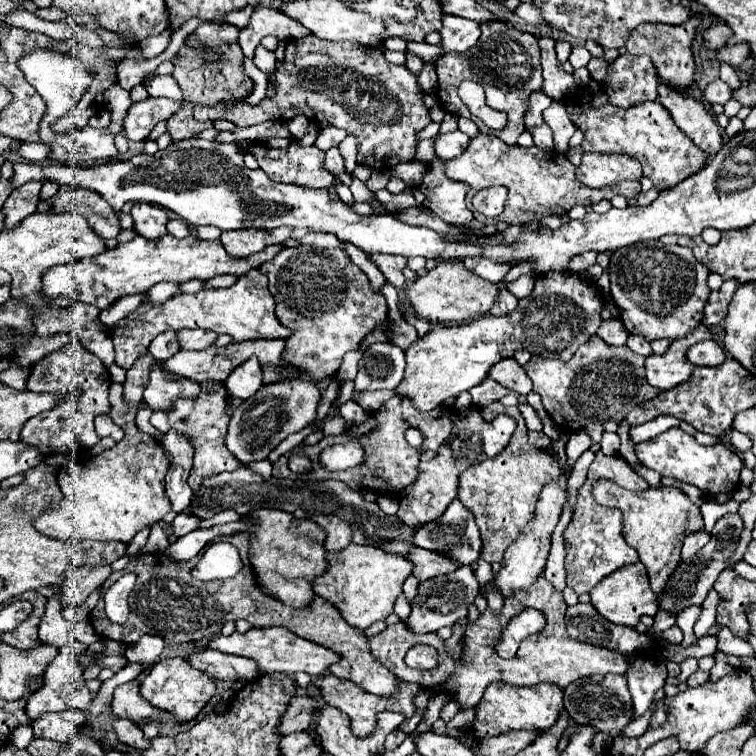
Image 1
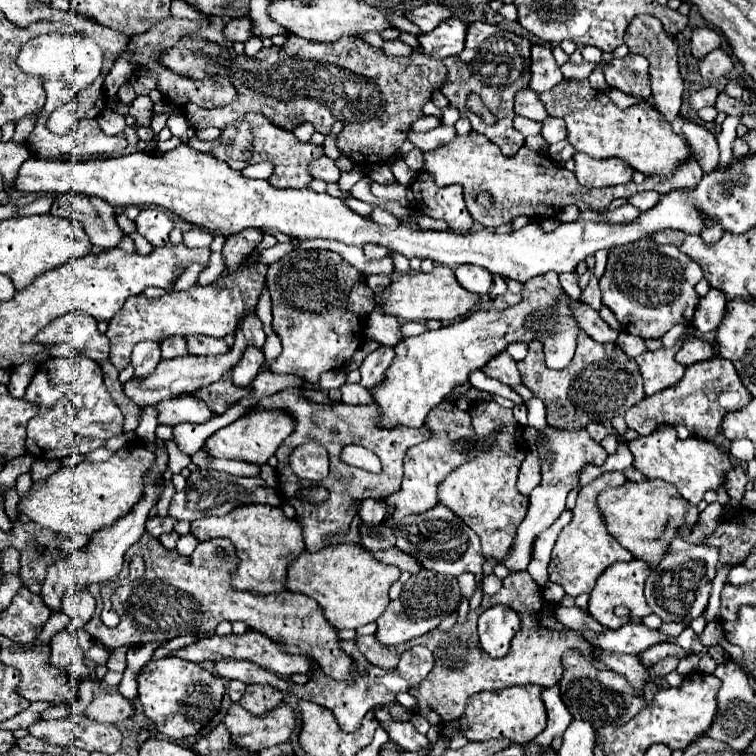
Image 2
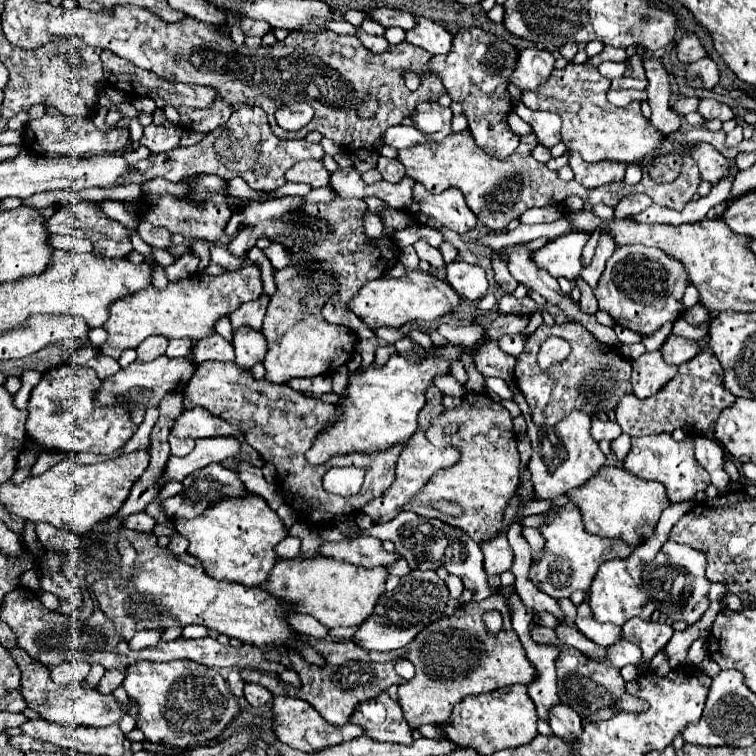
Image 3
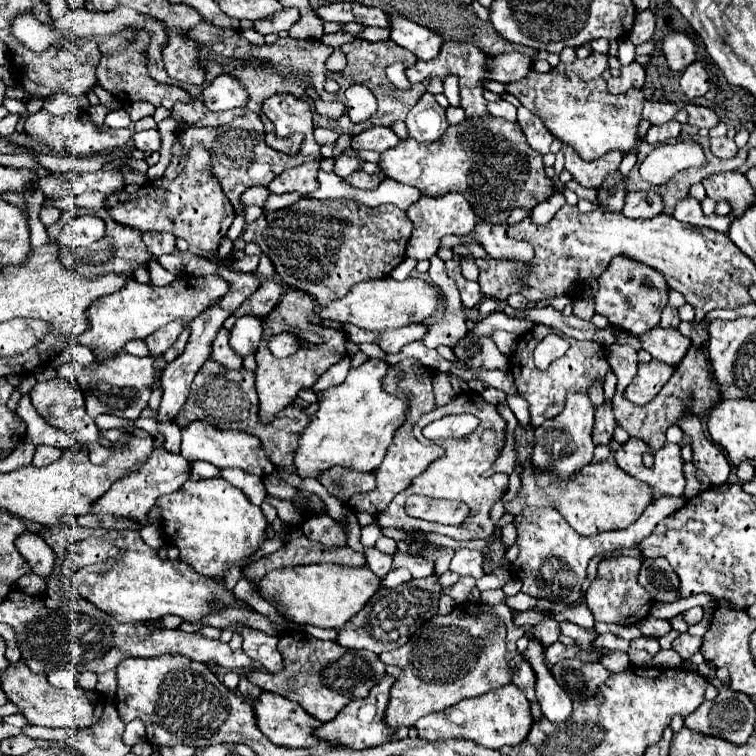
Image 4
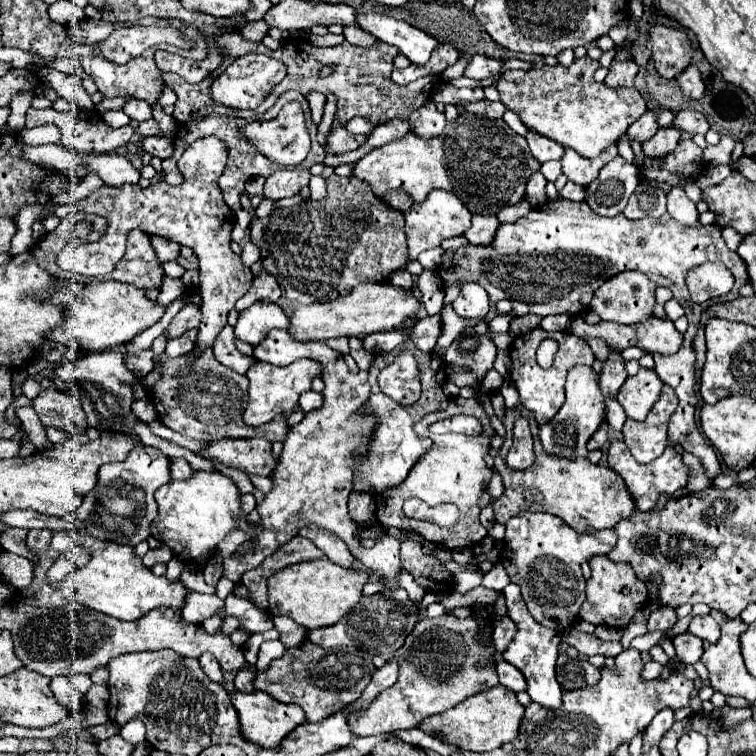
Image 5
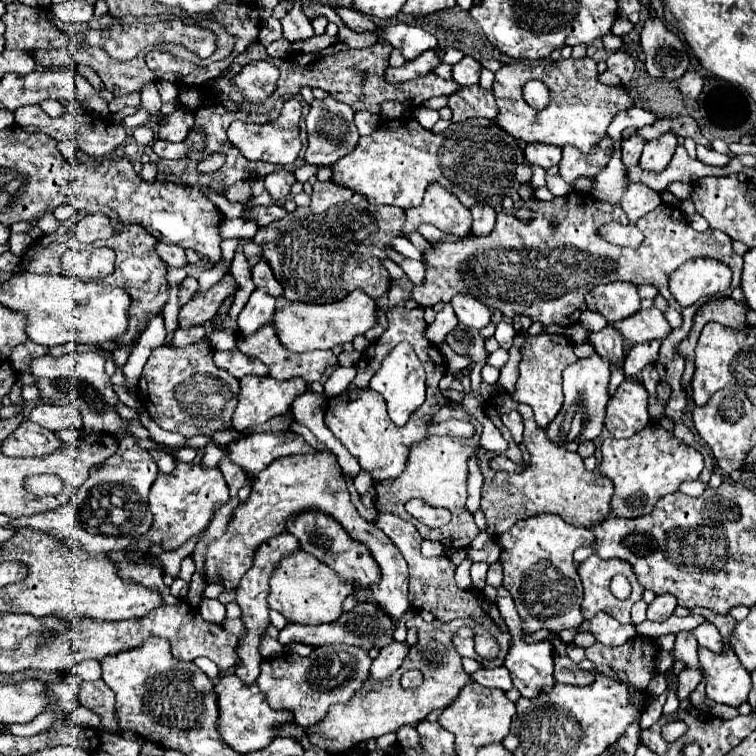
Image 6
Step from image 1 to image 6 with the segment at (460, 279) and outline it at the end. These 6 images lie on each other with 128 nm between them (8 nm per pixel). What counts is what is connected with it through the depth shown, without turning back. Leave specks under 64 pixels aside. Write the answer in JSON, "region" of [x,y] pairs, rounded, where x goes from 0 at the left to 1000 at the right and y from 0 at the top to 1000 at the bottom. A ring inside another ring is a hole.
{"region":[[[479,384],[463,386],[455,397],[437,399],[437,402],[402,402],[402,399],[386,399],[365,413],[365,439],[370,442],[373,455],[386,466],[410,466],[423,460],[442,460],[452,458],[455,452],[466,452],[471,444],[484,442],[489,434],[495,434],[503,423],[503,407],[492,392],[487,392]]]}

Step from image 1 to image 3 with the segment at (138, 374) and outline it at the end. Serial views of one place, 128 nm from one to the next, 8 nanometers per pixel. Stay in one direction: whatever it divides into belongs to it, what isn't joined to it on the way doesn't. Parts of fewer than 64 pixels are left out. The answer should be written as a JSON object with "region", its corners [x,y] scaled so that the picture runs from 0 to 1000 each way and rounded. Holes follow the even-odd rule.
{"region":[[[196,444],[196,447],[180,460],[183,476],[185,476],[185,479],[206,476],[209,471],[214,471],[214,468],[220,466],[220,458],[222,458],[222,450],[217,450],[217,444]]]}

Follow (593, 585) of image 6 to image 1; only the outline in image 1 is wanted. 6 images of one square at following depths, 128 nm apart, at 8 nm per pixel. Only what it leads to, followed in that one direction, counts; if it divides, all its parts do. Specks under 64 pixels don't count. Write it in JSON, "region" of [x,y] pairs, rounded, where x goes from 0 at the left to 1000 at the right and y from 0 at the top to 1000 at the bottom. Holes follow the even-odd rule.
{"region":[[[841,743],[836,749],[825,749],[820,754],[815,754],[810,762],[799,765],[783,783],[783,802],[788,802],[788,807],[802,815],[802,820],[812,823],[812,825],[825,825],[825,828],[841,828],[847,823],[847,815],[857,812],[857,815],[868,815],[870,810],[870,796],[865,783],[860,780],[860,770],[857,770],[857,759],[852,746]]]}

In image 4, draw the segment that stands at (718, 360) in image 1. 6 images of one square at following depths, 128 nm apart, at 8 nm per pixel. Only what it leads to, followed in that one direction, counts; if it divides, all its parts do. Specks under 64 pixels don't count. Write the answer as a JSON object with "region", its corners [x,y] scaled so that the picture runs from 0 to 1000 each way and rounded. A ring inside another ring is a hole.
{"region":[[[862,434],[862,439],[854,439],[847,444],[849,460],[857,463],[868,476],[894,484],[907,471],[913,460],[913,450],[902,444],[894,434]]]}

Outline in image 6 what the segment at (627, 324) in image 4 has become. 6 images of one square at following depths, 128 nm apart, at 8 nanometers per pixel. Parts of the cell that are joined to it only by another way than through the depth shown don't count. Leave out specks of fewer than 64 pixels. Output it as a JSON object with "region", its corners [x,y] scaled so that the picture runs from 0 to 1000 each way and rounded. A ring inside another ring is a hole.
{"region":[[[807,373],[783,381],[775,392],[775,405],[783,413],[794,413],[807,429],[825,423],[847,410],[844,378],[833,373]]]}

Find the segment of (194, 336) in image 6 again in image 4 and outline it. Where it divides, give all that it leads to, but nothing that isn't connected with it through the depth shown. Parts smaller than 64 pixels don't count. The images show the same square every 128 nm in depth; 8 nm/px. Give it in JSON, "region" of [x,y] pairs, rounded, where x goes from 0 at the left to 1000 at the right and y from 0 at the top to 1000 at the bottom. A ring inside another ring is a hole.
{"region":[[[246,434],[246,437],[235,444],[235,450],[217,466],[217,476],[220,476],[220,479],[228,479],[230,474],[235,474],[235,471],[243,466],[243,458],[246,458],[246,452],[249,452],[249,444],[251,444],[251,437]]]}

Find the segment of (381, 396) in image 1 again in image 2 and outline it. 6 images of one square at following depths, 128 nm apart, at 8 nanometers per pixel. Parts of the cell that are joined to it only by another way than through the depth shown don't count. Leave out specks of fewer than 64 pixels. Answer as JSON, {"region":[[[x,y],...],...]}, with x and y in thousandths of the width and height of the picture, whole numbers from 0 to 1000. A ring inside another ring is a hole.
{"region":[[[452,508],[450,511],[452,519],[452,532],[460,534],[492,534],[492,519],[479,513],[476,508]]]}

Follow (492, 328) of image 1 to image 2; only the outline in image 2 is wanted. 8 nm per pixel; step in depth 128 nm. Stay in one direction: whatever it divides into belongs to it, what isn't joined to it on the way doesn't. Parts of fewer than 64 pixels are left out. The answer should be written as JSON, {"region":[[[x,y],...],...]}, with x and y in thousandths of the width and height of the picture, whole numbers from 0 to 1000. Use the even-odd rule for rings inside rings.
{"region":[[[722,360],[720,365],[709,365],[704,370],[698,370],[693,376],[690,384],[690,399],[672,407],[672,410],[632,410],[624,413],[619,421],[601,426],[598,431],[585,431],[579,437],[566,437],[556,444],[545,444],[545,447],[534,447],[524,455],[524,474],[519,479],[519,484],[511,492],[511,503],[492,516],[495,521],[495,532],[503,540],[505,548],[505,563],[519,566],[519,563],[545,563],[545,566],[556,566],[566,550],[566,545],[582,534],[582,529],[587,529],[587,524],[593,524],[595,519],[601,519],[606,511],[619,508],[622,503],[622,492],[627,489],[638,489],[653,471],[659,471],[661,466],[667,466],[672,460],[672,455],[677,452],[693,452],[701,455],[706,450],[717,452],[720,458],[720,468],[722,468],[722,481],[728,487],[746,487],[754,481],[759,463],[762,463],[762,444],[767,439],[767,431],[757,415],[754,407],[754,392],[743,384],[738,362],[735,360]]]}

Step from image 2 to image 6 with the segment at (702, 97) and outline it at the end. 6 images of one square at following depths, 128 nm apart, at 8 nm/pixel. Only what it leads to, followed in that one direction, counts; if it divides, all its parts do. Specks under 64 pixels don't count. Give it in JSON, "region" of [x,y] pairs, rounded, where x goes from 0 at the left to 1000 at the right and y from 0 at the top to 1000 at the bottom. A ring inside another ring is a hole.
{"region":[[[839,175],[831,185],[825,185],[825,188],[823,188],[823,212],[825,212],[825,217],[828,217],[828,220],[844,217],[852,190],[854,190],[854,185],[852,185],[844,175]]]}

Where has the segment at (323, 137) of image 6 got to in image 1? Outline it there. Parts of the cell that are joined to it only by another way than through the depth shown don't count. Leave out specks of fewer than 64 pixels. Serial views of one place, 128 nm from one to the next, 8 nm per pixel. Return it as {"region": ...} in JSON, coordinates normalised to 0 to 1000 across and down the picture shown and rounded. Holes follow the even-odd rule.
{"region":[[[608,172],[595,175],[595,177],[579,177],[577,206],[585,212],[601,212],[619,196],[619,188],[622,188],[622,180]]]}

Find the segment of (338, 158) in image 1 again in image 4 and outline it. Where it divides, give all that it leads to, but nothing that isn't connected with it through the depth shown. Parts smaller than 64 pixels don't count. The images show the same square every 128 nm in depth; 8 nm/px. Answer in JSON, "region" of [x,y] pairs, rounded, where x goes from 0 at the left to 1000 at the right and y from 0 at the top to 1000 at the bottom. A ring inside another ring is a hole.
{"region":[[[402,214],[392,222],[384,222],[384,225],[376,225],[373,230],[368,230],[365,238],[360,238],[360,243],[354,249],[360,257],[415,254],[421,249],[421,225],[423,225],[423,214]]]}

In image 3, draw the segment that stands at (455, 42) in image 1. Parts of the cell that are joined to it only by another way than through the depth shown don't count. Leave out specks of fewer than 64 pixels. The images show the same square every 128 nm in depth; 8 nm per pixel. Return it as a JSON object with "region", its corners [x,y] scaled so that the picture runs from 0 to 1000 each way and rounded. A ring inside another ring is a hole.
{"region":[[[556,24],[550,37],[540,40],[537,42],[537,53],[571,69],[571,71],[593,71],[598,66],[598,45],[582,34],[582,32],[574,32],[571,26],[561,26]]]}

